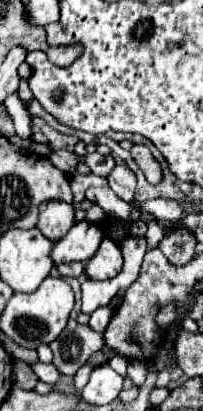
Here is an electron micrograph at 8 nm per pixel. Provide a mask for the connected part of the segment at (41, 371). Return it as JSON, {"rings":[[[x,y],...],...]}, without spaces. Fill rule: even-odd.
{"rings":[[[36,360],[34,364],[30,364],[30,368],[34,370],[34,374],[38,376],[40,382],[54,384],[54,382],[60,378],[60,372],[58,372],[52,364],[44,364],[44,362],[40,362],[40,360]]]}

